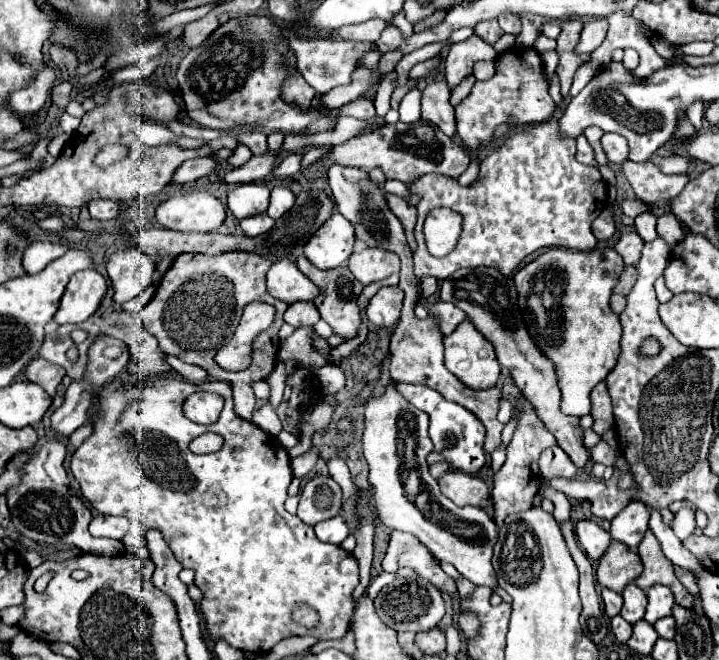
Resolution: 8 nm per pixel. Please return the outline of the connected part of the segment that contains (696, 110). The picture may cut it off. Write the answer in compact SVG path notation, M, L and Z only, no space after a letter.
M697 103L695 107L691 107L691 111L687 113L687 119L699 131L703 127L703 103Z

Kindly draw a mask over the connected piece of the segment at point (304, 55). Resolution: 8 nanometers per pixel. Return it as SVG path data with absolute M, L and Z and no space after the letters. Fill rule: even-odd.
M295 35L289 39L291 51L297 59L297 69L303 73L305 81L319 93L325 95L333 87L349 85L351 83L351 63L367 51L367 43L351 43L351 41L329 41L329 39L295 39Z

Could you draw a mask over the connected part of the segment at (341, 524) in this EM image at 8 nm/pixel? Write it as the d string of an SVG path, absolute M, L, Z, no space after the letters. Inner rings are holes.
M337 515L335 519L317 523L315 525L315 535L317 535L319 541L327 541L327 543L333 543L333 545L341 545L343 539L349 535L349 527L347 527L345 519Z

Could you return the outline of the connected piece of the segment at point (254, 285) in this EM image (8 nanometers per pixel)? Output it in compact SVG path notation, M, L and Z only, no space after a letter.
M225 251L219 255L183 253L163 275L155 297L141 309L143 325L157 337L159 347L167 355L183 359L185 363L199 365L207 369L211 379L227 381L233 387L235 413L245 421L251 421L253 417L257 399L253 395L251 383L259 379L247 379L247 373L227 373L225 369L219 369L213 357L219 347L225 345L235 333L247 301L261 299L265 303L271 303L277 309L271 331L279 333L287 303L273 299L265 289L265 275L271 265L273 263L267 257L249 251Z

